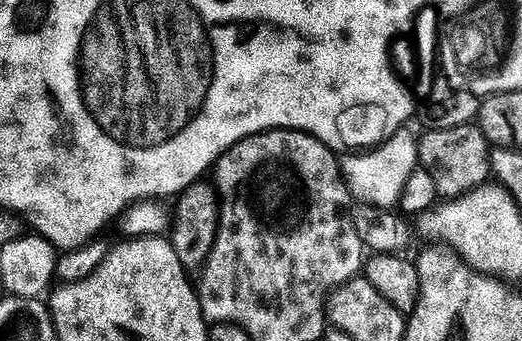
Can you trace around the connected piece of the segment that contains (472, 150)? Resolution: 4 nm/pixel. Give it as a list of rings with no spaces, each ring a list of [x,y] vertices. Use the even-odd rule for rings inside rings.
[[[462,122],[459,129],[448,127],[425,131],[417,140],[420,170],[431,173],[435,189],[442,200],[462,199],[490,182],[491,144],[481,132],[480,126],[470,123]]]

